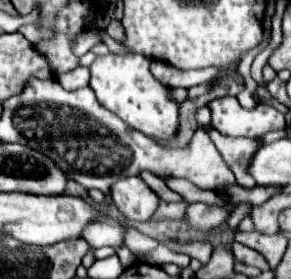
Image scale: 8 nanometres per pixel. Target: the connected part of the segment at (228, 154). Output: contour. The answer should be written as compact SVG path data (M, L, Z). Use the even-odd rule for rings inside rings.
M210 125L204 127L204 129L208 131L212 143L220 151L220 155L224 157L228 167L234 171L234 175L238 179L238 185L254 187L256 181L254 181L254 177L250 177L250 173L246 173L246 165L250 165L250 157L254 157L256 149L262 147L262 141L244 139L244 137L226 137L226 135L220 135Z

